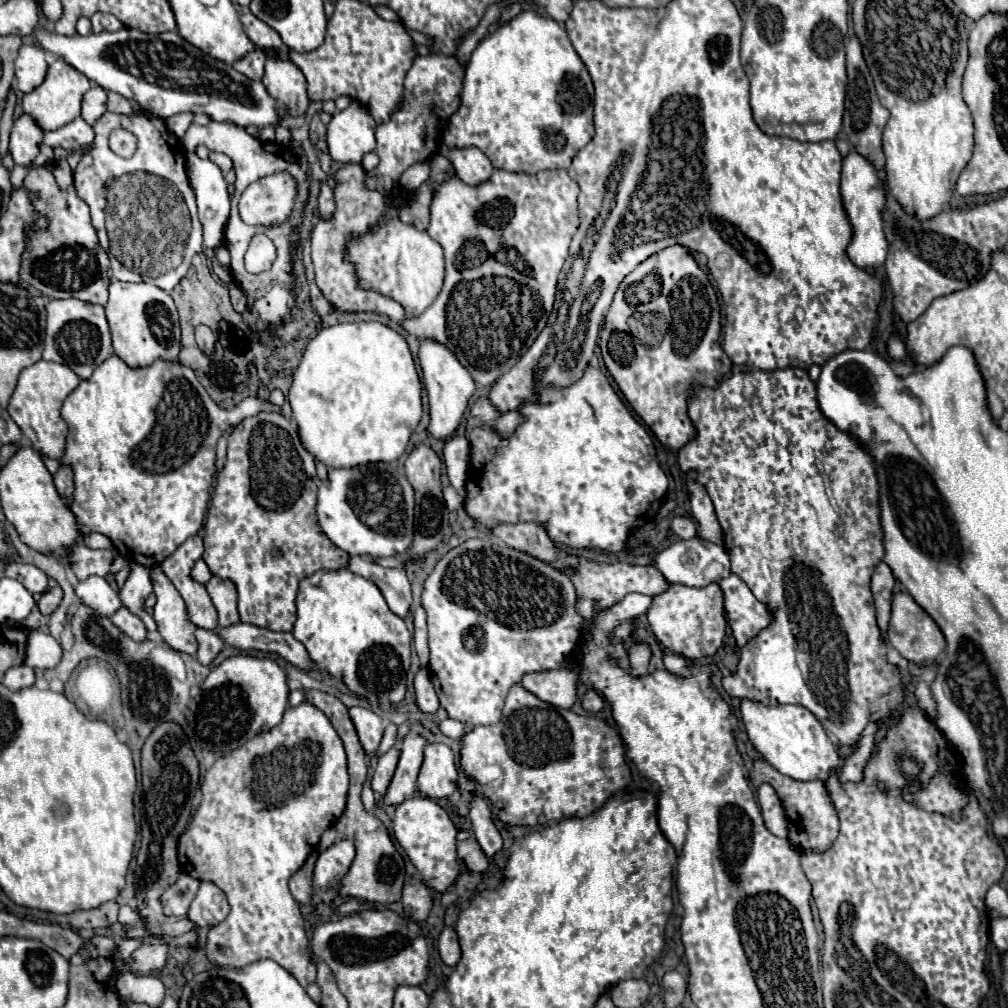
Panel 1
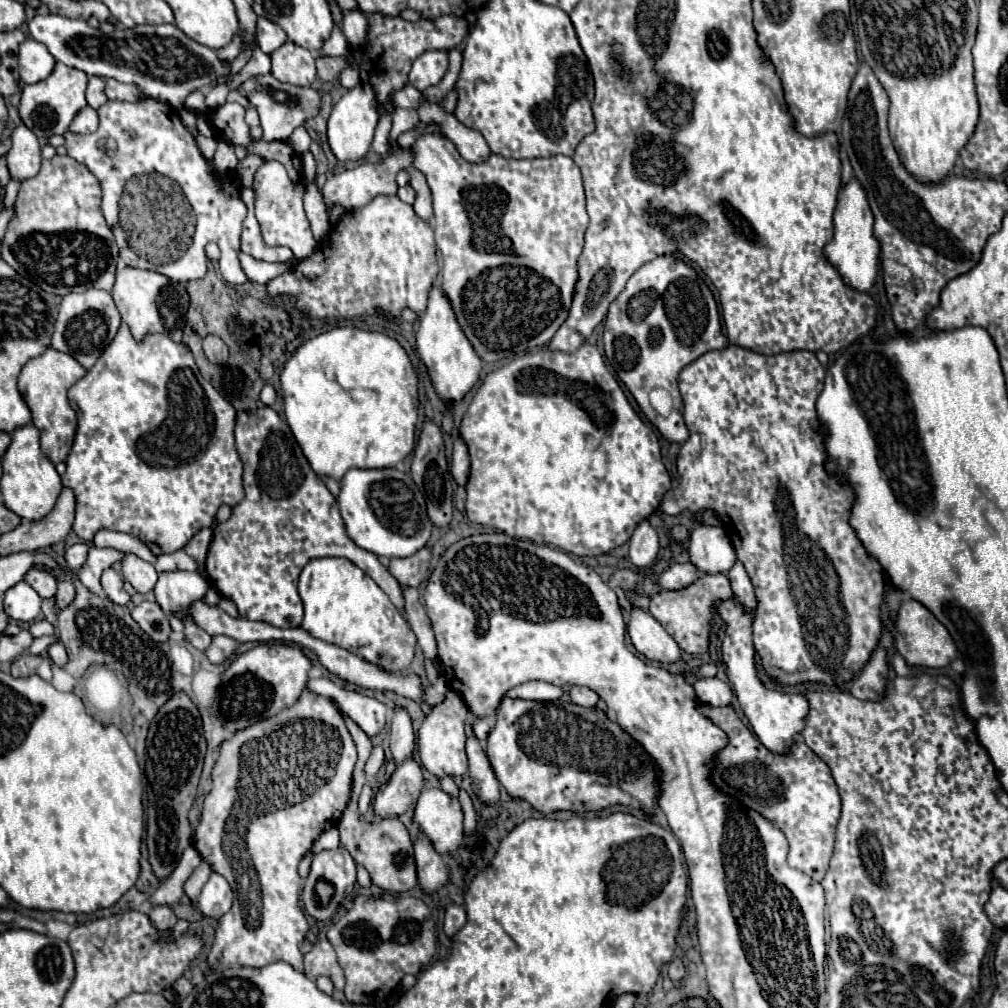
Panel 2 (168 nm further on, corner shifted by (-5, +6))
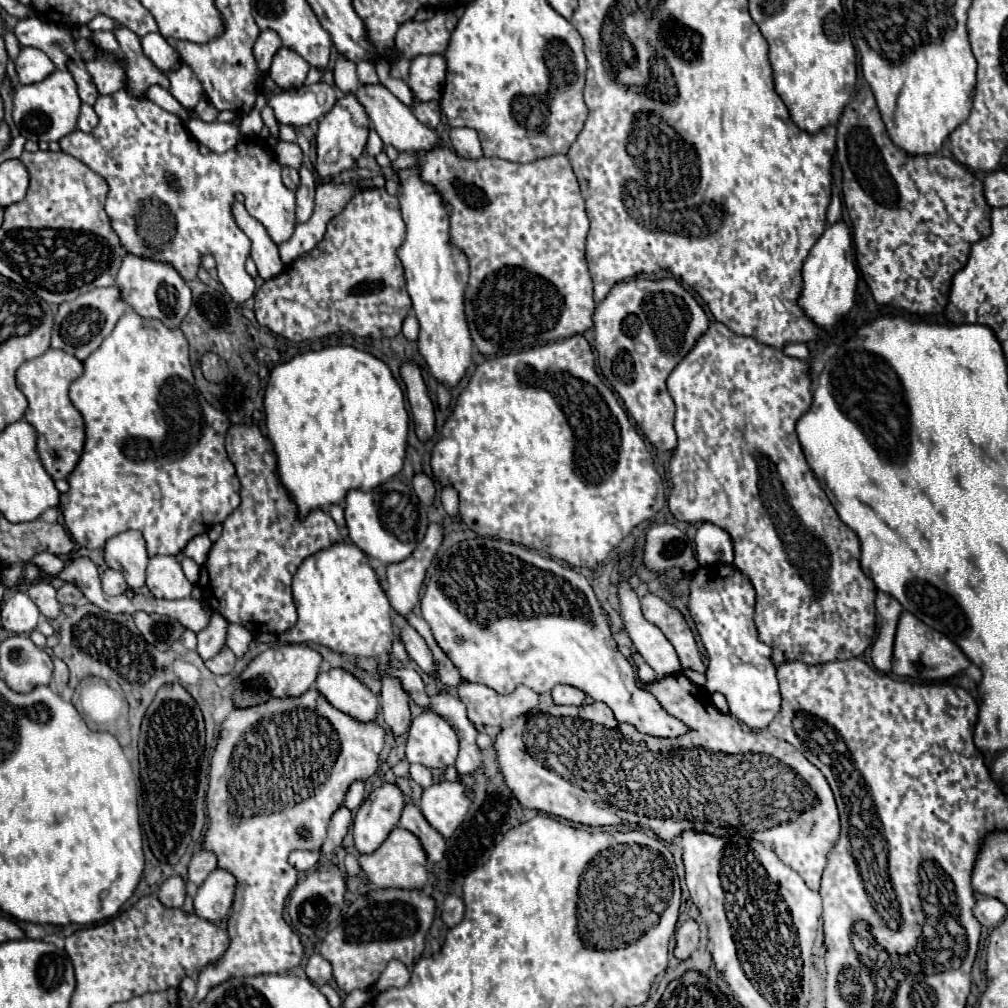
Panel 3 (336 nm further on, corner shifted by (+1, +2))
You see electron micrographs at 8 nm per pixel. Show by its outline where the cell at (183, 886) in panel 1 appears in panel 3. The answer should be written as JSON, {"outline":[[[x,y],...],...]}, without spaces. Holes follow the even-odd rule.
{"outline":[[[199,849],[189,863],[189,881],[193,881],[195,885],[201,885],[213,869],[217,869],[215,853],[207,849]]]}

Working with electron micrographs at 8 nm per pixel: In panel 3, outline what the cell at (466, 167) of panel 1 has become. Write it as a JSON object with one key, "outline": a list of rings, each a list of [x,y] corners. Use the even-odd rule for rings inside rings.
{"outline":[[[451,127],[449,131],[451,147],[459,157],[465,159],[479,159],[481,153],[481,143],[477,137],[477,131],[471,127]]]}

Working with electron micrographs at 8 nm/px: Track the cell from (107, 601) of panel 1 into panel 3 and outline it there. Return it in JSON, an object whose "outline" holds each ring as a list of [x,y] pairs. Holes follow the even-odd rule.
{"outline":[[[107,569],[103,573],[103,591],[107,595],[123,595],[127,591],[127,581],[123,579],[123,573],[121,571],[115,571],[115,569]]]}

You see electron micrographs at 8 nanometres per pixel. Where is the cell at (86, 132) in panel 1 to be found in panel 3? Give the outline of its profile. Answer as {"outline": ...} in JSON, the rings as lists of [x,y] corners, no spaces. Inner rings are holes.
{"outline":[[[81,105],[81,115],[79,115],[79,129],[89,133],[97,125],[99,117],[91,105]]]}

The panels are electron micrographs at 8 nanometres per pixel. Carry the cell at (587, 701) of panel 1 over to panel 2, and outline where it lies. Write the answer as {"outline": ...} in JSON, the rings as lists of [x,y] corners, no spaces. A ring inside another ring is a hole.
{"outline":[[[571,687],[569,695],[571,695],[571,701],[581,707],[595,707],[599,701],[599,695],[589,687]]]}

